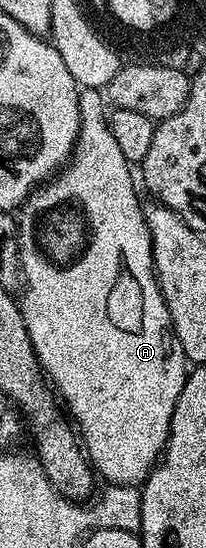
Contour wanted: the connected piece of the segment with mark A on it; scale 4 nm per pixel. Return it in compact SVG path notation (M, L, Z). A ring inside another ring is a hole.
M87 90L80 95L80 126L75 151L72 152L70 160L54 176L40 184L18 209L17 237L19 266L22 269L21 291L23 290L23 296L18 297L18 302L21 314L25 318L25 326L29 330L35 356L39 359L40 369L44 377L53 385L54 391L61 397L81 437L81 443L87 453L87 459L91 461L92 469L102 479L104 476L104 481L111 484L139 486L159 463L163 451L167 448L173 410L177 406L177 398L181 398L181 390L187 381L189 362L185 358L185 350L181 350L181 342L177 342L177 334L171 321L171 311L165 306L165 298L159 289L147 213L144 205L139 205L139 192L135 189L134 178L131 177L133 164L125 158L125 154L121 154L121 146L117 146L117 138L113 138L109 112L106 107L103 109L102 99L104 100L104 97L95 90Z

